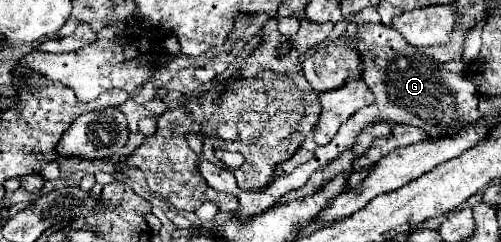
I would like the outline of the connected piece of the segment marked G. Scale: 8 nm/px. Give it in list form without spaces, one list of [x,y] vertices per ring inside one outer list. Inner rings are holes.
[[[348,24],[348,28],[342,32],[342,38],[350,46],[358,46],[356,50],[360,50],[360,62],[364,66],[362,78],[374,92],[376,100],[374,104],[352,114],[340,126],[330,144],[316,150],[316,158],[322,162],[322,166],[354,148],[358,134],[376,122],[404,122],[422,128],[430,138],[440,138],[444,134],[456,134],[460,126],[476,124],[476,120],[481,117],[478,112],[480,94],[476,94],[476,86],[472,86],[472,82],[468,82],[468,78],[462,74],[448,72],[424,50],[408,44],[400,32],[384,24]]]

